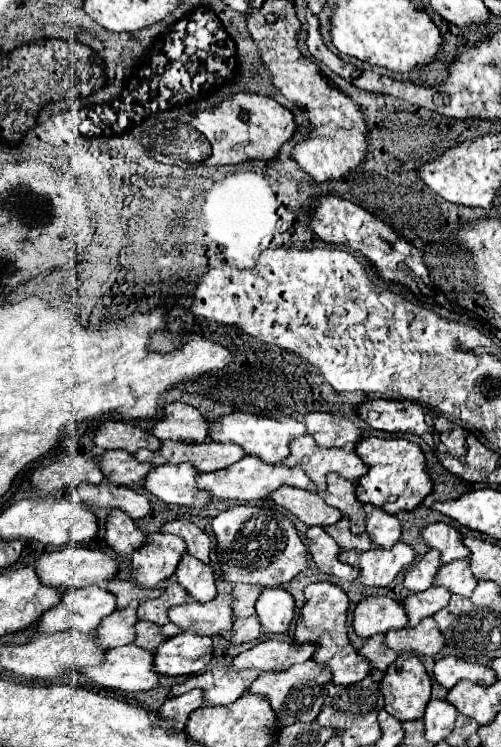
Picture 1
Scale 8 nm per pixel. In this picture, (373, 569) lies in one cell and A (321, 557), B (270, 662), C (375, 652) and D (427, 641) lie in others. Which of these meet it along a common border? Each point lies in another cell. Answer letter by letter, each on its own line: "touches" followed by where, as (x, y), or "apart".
A: touches (342, 561)
B: apart
C: apart
D: apart

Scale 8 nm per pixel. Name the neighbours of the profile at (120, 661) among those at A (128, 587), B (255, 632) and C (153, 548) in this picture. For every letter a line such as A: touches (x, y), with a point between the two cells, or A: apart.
A: apart
B: apart
C: apart

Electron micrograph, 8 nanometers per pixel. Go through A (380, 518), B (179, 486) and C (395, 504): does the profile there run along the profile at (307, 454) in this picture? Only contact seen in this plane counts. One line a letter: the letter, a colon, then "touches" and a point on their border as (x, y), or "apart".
A: apart
B: apart
C: touches (363, 461)

